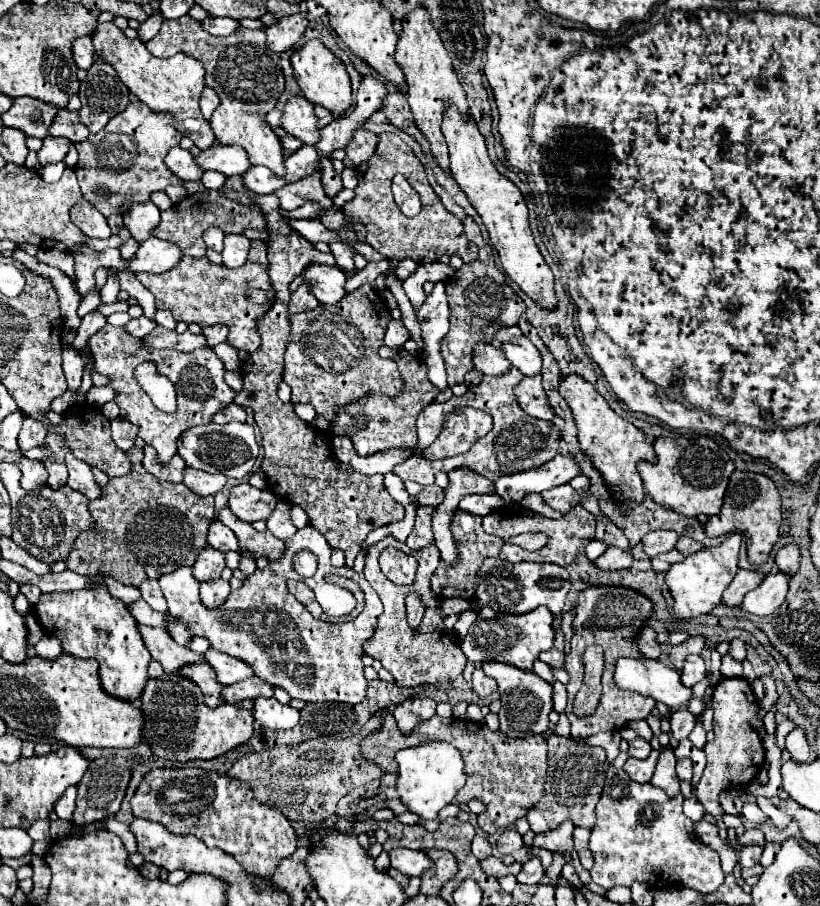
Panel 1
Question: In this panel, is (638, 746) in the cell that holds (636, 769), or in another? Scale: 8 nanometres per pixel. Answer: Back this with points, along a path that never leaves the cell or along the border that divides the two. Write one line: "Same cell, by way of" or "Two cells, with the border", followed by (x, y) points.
Two cells, with the border (628, 757), (644, 760), (647, 756), (649, 756), (652, 749)

